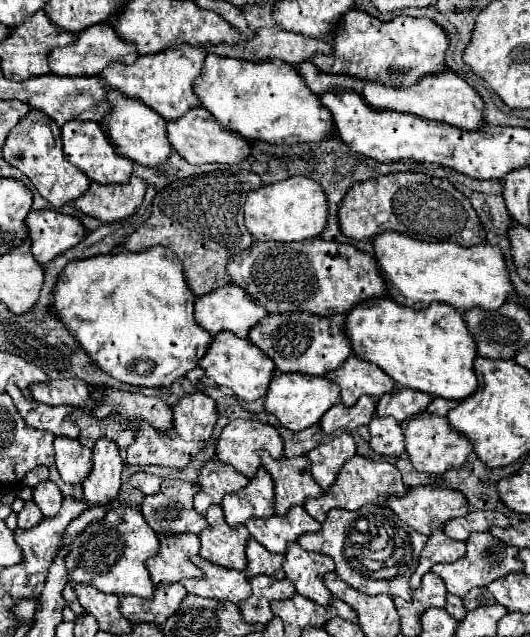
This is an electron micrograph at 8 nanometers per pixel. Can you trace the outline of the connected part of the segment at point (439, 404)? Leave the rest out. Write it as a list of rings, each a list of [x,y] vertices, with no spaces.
[[[435,397],[435,399],[429,403],[427,411],[429,411],[429,413],[435,413],[435,415],[447,415],[447,413],[449,413],[447,407],[453,409],[457,403],[459,403],[459,401],[447,401],[447,399],[443,399],[443,397]]]

